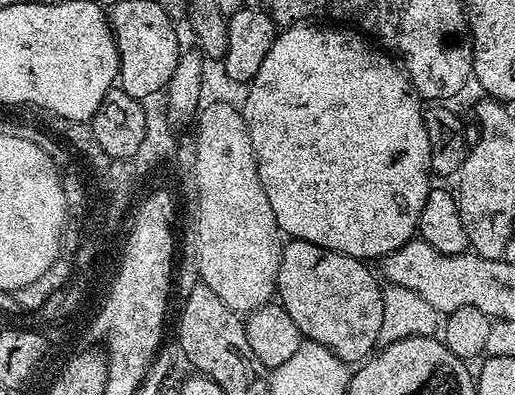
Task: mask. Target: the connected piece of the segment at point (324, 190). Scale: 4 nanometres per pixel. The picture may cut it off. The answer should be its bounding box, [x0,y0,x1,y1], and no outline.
[241,25,432,261]

